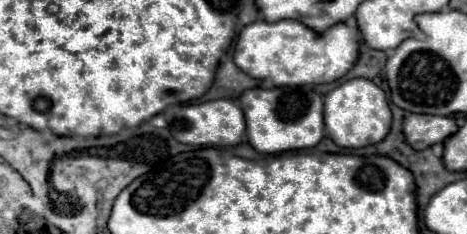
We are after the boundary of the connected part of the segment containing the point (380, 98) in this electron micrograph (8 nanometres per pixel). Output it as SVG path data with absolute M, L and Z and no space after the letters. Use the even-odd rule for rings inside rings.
M351 79L325 95L325 135L339 147L365 147L385 139L391 129L391 109L387 95L369 79Z

